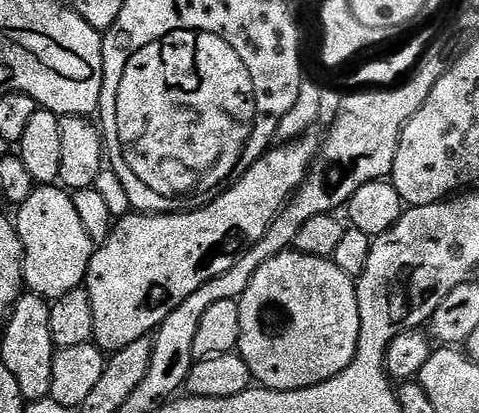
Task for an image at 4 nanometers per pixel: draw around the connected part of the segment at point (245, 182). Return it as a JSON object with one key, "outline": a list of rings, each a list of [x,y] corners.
{"outline":[[[311,131],[302,134],[297,141],[279,144],[263,153],[262,157],[248,167],[248,171],[226,186],[206,205],[188,209],[184,213],[131,212],[111,228],[108,239],[95,248],[90,257],[84,288],[92,303],[94,324],[93,344],[103,351],[113,351],[136,343],[136,339],[153,334],[162,320],[196,287],[204,287],[208,279],[216,279],[233,267],[239,257],[266,234],[276,215],[285,207],[296,192],[307,170],[314,162],[320,148],[320,137]]]}

